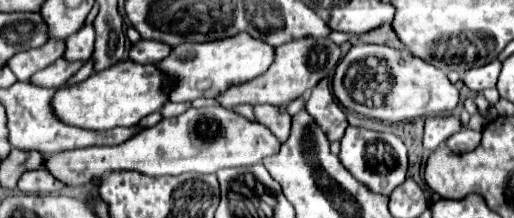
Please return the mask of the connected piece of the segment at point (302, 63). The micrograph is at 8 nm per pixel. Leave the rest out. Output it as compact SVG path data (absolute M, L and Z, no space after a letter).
M330 38L292 40L276 48L276 58L264 74L256 76L254 80L242 86L226 90L222 96L218 96L218 102L224 108L234 108L238 104L272 104L272 106L288 104L298 96L302 96L306 90L314 88L322 78L326 78L340 60L342 60L342 48L336 46Z

